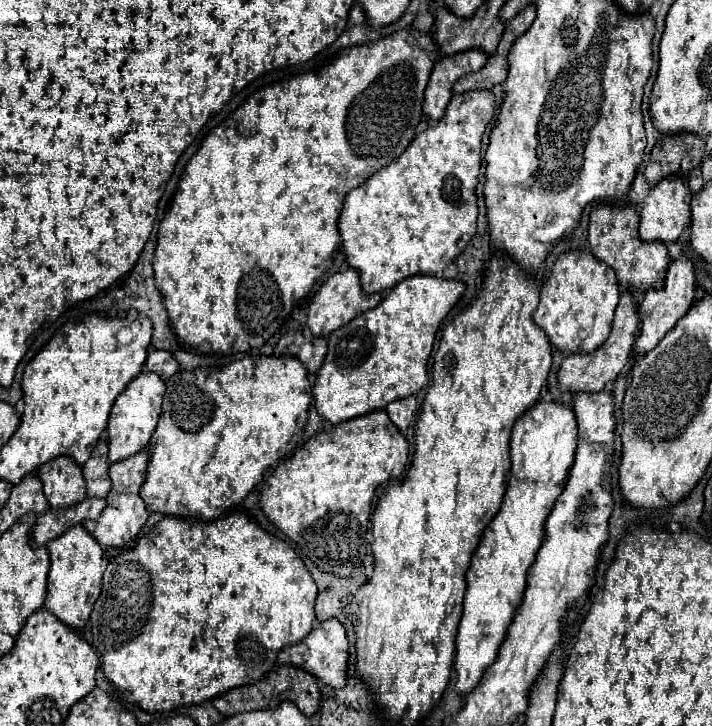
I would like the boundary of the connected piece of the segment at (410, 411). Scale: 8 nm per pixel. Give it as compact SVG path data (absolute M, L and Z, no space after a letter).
M410 394L410 396L402 398L402 400L390 402L390 404L386 406L386 412L388 412L390 420L398 426L398 430L404 432L404 430L410 426L414 414L416 414L416 396Z

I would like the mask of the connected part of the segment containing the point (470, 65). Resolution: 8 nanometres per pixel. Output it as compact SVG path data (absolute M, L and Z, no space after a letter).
M478 48L440 58L438 64L434 66L430 84L426 88L424 114L430 116L432 120L442 118L444 110L452 98L454 82L468 72L478 72L486 62L488 62L488 54Z

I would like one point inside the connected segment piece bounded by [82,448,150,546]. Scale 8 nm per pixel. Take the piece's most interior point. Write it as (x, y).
(125, 514)

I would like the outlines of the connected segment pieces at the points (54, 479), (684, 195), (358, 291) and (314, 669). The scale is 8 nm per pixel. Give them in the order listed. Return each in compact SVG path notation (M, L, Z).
M58 456L38 468L38 476L44 484L44 494L50 508L66 508L86 498L86 480L82 466L70 456Z
M666 178L662 184L656 184L648 198L642 202L640 210L640 238L644 242L662 242L672 244L678 236L690 226L690 200L692 192L686 178Z
M348 268L346 272L336 272L322 284L322 288L316 292L316 296L310 302L308 328L314 336L328 336L342 324L348 324L354 316L378 306L380 300L382 300L382 294L368 294L362 290L360 276L358 276L356 268Z
M336 618L320 622L318 626L312 628L312 632L302 642L282 648L278 654L278 662L304 668L306 672L310 672L312 676L316 676L318 680L322 680L324 684L332 688L344 686L346 684L346 662L348 662L348 640L346 640L344 626Z

